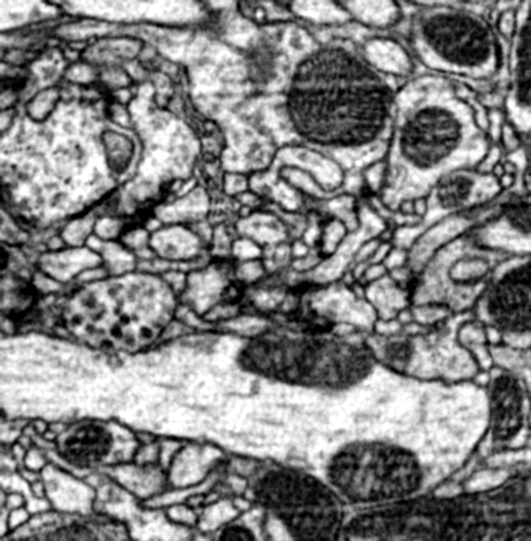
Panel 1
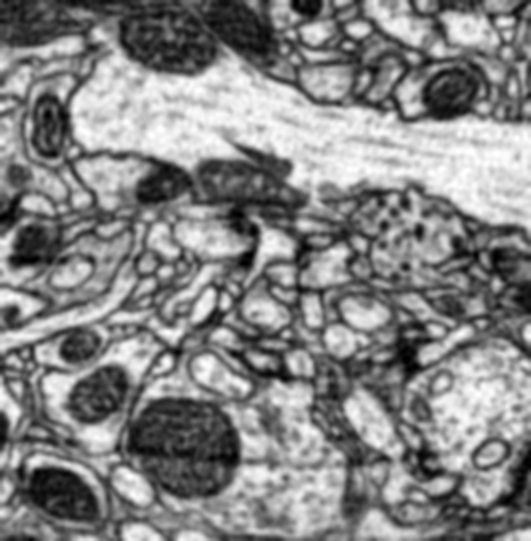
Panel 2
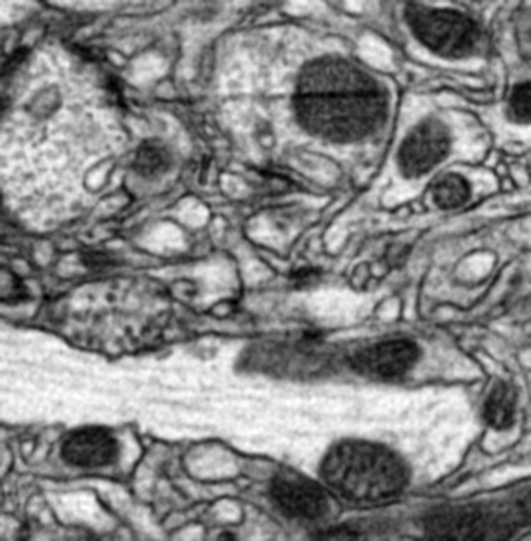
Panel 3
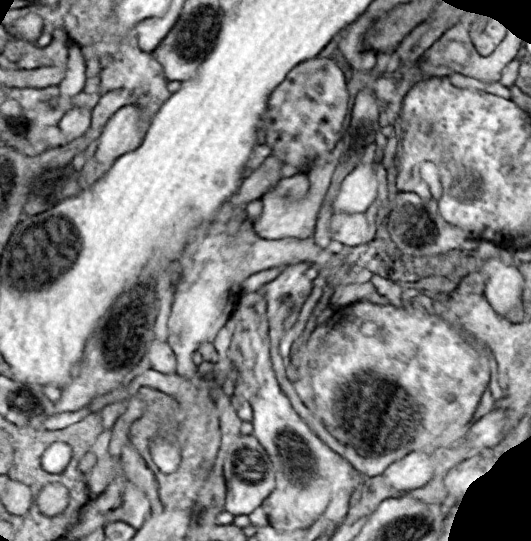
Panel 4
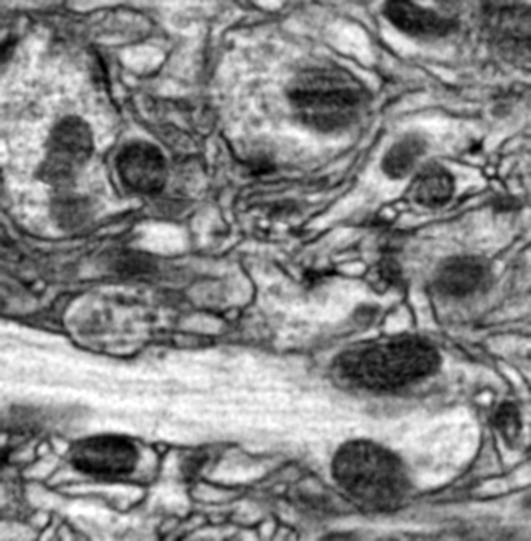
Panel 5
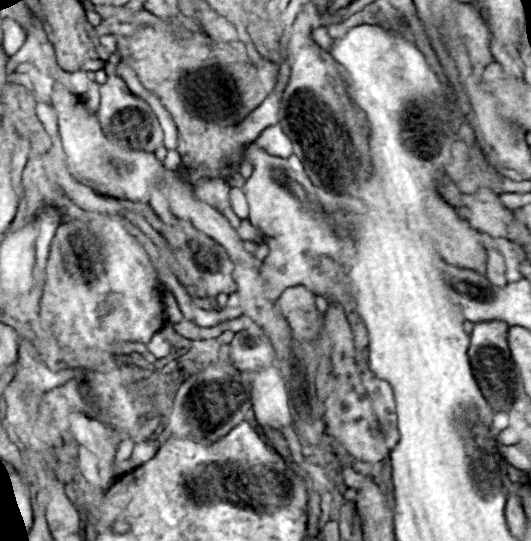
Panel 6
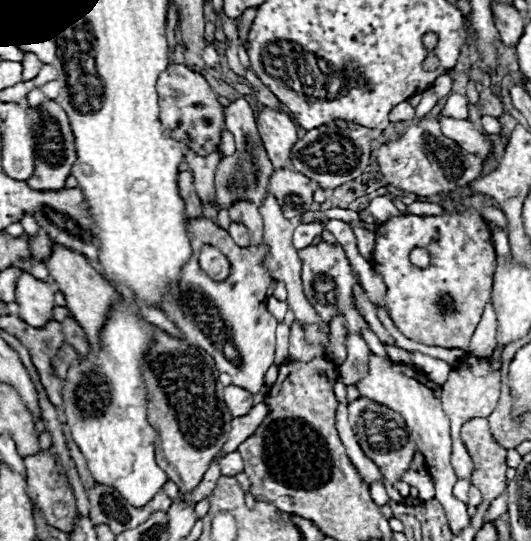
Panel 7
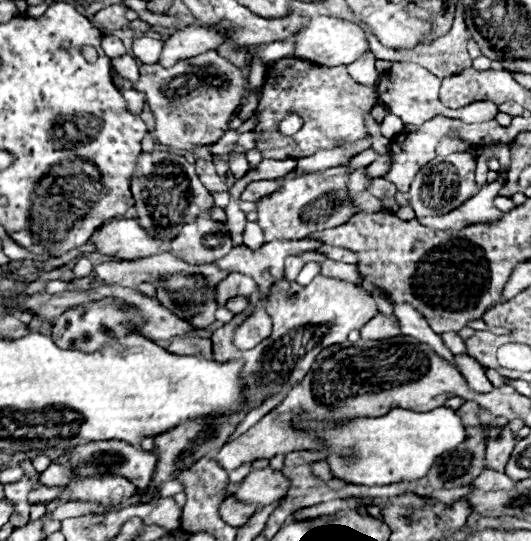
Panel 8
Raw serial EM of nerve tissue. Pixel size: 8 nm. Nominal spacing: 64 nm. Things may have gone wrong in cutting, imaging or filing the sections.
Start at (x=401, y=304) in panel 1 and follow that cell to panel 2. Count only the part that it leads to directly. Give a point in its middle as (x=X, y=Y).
(x=157, y=237)

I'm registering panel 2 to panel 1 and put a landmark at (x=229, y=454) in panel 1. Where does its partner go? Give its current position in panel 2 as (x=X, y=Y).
(x=303, y=87)

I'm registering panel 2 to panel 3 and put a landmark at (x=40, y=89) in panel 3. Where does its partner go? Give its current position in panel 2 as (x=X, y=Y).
(x=493, y=466)

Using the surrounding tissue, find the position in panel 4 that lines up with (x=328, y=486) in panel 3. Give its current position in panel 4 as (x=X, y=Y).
(x=48, y=214)

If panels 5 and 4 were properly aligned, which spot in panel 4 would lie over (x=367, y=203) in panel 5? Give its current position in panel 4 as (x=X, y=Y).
(x=260, y=395)

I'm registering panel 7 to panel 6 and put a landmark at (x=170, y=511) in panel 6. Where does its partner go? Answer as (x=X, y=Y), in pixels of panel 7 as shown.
(x=382, y=55)

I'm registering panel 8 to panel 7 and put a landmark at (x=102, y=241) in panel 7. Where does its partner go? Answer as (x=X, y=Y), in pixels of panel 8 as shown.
(x=214, y=423)

